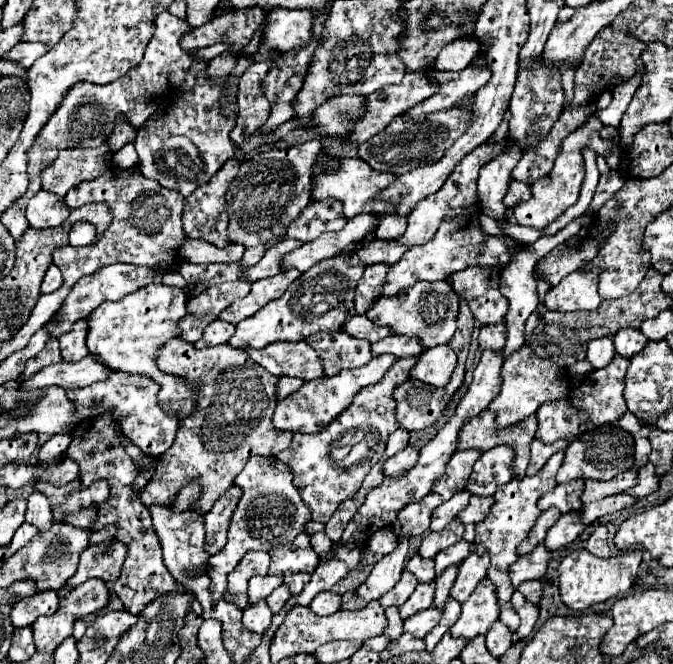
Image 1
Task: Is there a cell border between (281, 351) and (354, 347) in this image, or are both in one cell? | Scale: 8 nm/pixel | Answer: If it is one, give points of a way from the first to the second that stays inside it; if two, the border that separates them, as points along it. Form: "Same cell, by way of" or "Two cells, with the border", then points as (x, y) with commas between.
Two cells, with the border (306, 341), (322, 359), (325, 376)

